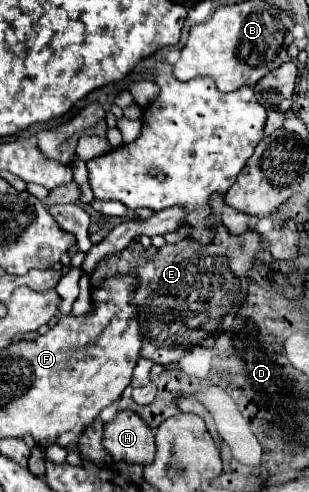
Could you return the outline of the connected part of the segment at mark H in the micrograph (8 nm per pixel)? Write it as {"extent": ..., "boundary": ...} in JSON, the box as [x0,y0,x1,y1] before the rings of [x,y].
{"extent":[104,411,154,465],"boundary":[[[132,411],[118,413],[104,425],[104,449],[114,461],[150,465],[154,459],[154,435],[150,427]]]}

